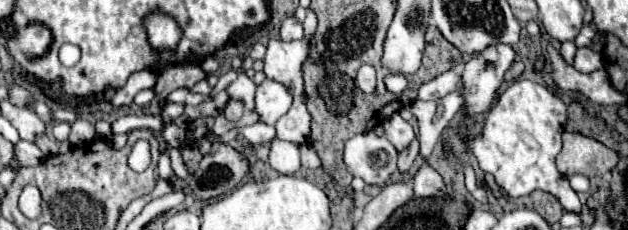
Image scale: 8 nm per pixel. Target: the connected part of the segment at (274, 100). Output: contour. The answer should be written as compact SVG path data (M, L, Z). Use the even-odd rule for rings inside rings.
M265 79L255 93L255 113L261 123L275 125L279 117L283 117L291 107L291 93L283 89L277 81Z

